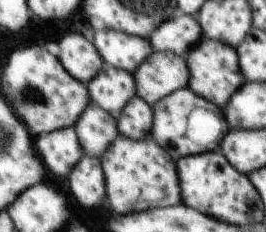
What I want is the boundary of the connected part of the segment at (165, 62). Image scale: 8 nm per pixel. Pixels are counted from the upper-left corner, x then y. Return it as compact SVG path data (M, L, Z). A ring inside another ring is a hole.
M152 51L133 74L136 95L154 106L172 92L186 88L190 80L185 57L170 51Z

